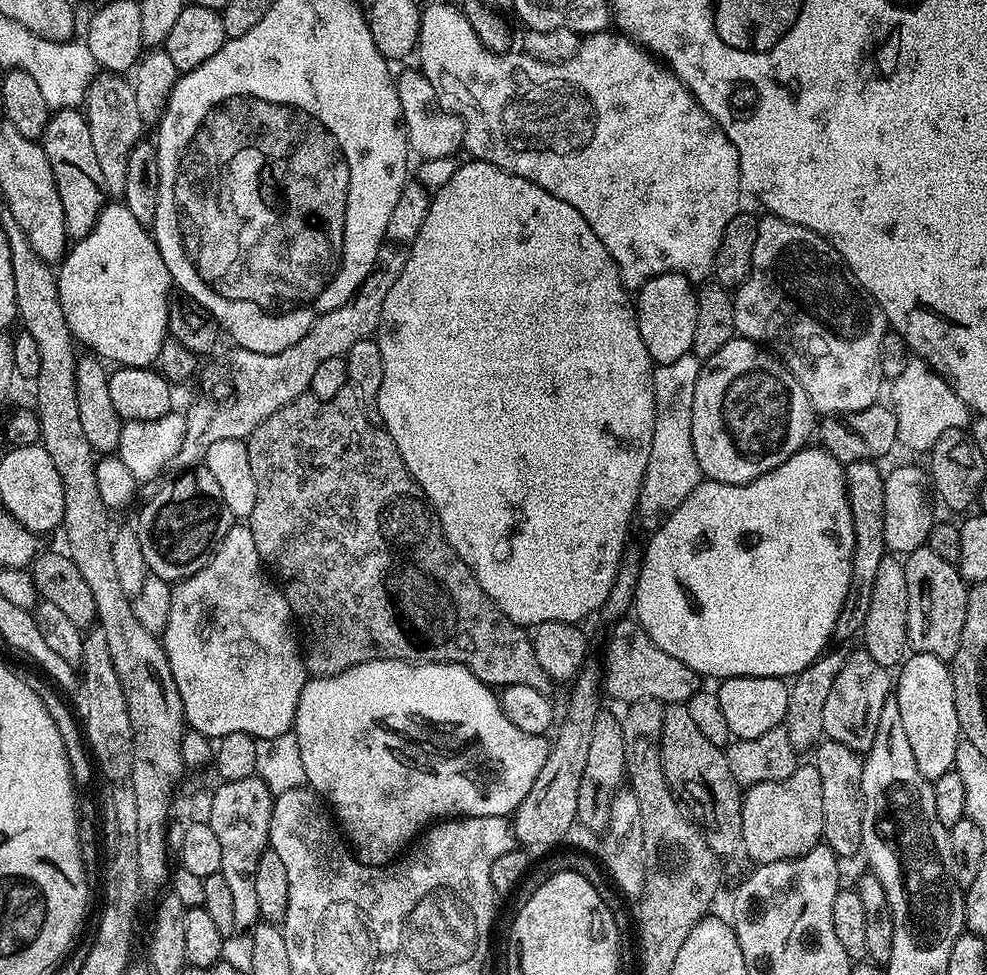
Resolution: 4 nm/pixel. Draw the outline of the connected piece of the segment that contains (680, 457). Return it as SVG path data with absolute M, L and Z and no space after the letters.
M689 354L669 364L655 365L652 374L656 399L654 438L650 442L650 462L646 466L642 490L636 503L638 522L640 520L648 532L656 531L702 483L702 473L692 441L694 386L698 382L701 363L697 356Z

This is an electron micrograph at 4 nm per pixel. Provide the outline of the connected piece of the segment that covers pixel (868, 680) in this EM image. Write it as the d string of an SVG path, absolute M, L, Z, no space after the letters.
M849 651L842 670L838 670L838 678L834 678L834 686L830 686L826 706L822 709L824 736L834 742L842 742L842 746L850 746L850 750L867 754L878 730L882 706L886 706L886 698L893 692L894 680L889 669L878 666L868 652Z

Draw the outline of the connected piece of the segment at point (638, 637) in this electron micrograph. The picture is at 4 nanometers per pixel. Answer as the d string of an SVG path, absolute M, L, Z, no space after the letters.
M621 618L611 625L610 630L612 633L608 636L608 645L604 648L604 664L602 663L602 688L605 693L608 692L616 700L621 700L621 705L627 706L638 702L639 700L656 700L659 704L669 705L669 704L682 704L685 703L694 693L701 691L702 680L701 677L693 670L690 666L686 666L686 662L678 662L678 658L674 658L670 654L666 654L654 641L648 637L646 630L639 624L635 619L632 618Z

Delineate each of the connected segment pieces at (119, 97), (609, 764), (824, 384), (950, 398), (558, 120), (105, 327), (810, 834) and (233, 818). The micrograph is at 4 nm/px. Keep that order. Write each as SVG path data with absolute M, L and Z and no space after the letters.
M97 74L88 84L88 95L84 98L82 108L88 118L94 154L102 169L102 178L106 181L109 197L123 197L126 190L126 162L130 158L130 150L134 150L134 146L140 143L146 131L142 116L138 114L133 85L120 74Z
M602 710L594 722L594 730L590 737L590 751L586 757L586 770L582 770L582 786L578 786L576 818L579 827L589 828L597 834L607 829L612 799L615 798L617 792L621 791L627 771L620 716L617 713Z
M764 214L764 217L761 215L756 229L758 230L758 238L754 242L752 269L748 277L744 279L744 283L735 289L732 301L737 333L745 340L757 341L761 345L774 350L780 363L787 366L790 374L794 374L794 378L798 378L798 386L802 386L802 390L806 390L806 398L810 398L812 407L817 413L824 416L837 416L839 412L861 412L877 403L881 399L880 384L882 385L882 377L880 363L878 362L878 350L882 346L882 338L886 331L884 312L876 305L875 300L869 296L868 291L856 281L854 274L844 265L844 260L839 254L817 232L811 232L809 228L803 228L794 222L786 222L782 218L771 214Z
M919 358L909 359L902 374L890 382L892 413L898 418L898 444L901 449L927 453L946 434L946 430L967 429L970 424L970 410L954 394L954 390L944 380L941 373L935 372L929 364Z
M425 3L420 14L419 56L419 71L423 72L430 86L434 86L440 104L448 112L453 112L464 124L464 148L469 152L467 155L490 162L507 172L513 172L516 176L542 186L542 190L562 198L562 202L570 202L570 206L574 206L574 210L578 210L578 214L586 218L590 230L598 234L602 246L606 246L606 250L614 258L614 262L620 268L620 277L625 288L639 290L650 278L671 272L682 274L693 282L707 281L713 275L712 267L718 242L722 242L722 230L726 230L726 222L730 222L730 218L734 218L742 208L740 159L730 138L716 125L714 118L710 118L710 114L702 110L700 103L692 96L692 91L678 77L672 75L651 52L641 48L627 36L612 30L585 35L574 58L553 64L536 60L520 50L491 52L486 50L486 46L482 46L482 42L478 42L474 26L470 26L470 22L457 5L455 8L452 4Z
M123 202L105 204L94 222L94 230L69 247L64 259L59 261L56 285L62 314L66 314L73 337L81 345L86 344L90 347L87 349L112 366L150 368L155 365L165 340L169 339L168 302L174 285L151 231L130 214Z
M801 763L790 774L790 778L782 778L774 782L762 782L751 785L743 793L740 801L742 806L742 842L744 843L743 855L756 860L757 865L789 860L809 852L813 846L821 843L824 831L822 830L822 778L818 778L815 763Z
M257 775L238 778L238 782L226 780L217 785L216 792L211 793L212 805L208 824L218 837L218 843L222 845L220 873L230 885L234 898L234 922L237 929L248 930L260 920L258 898L254 891L254 870L258 866L258 858L264 853L264 849L269 847L268 831L274 793Z

